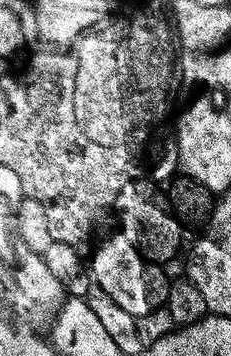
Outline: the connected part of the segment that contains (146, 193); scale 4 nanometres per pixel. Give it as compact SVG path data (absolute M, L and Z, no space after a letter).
M148 179L131 181L126 187L122 187L122 191L118 191L118 199L114 206L115 213L117 219L120 220L119 232L124 233L126 239L130 239L130 243L134 243L134 247L144 260L165 263L164 261L175 259L185 230L180 220L172 213L172 205L168 202L167 192L159 184Z

